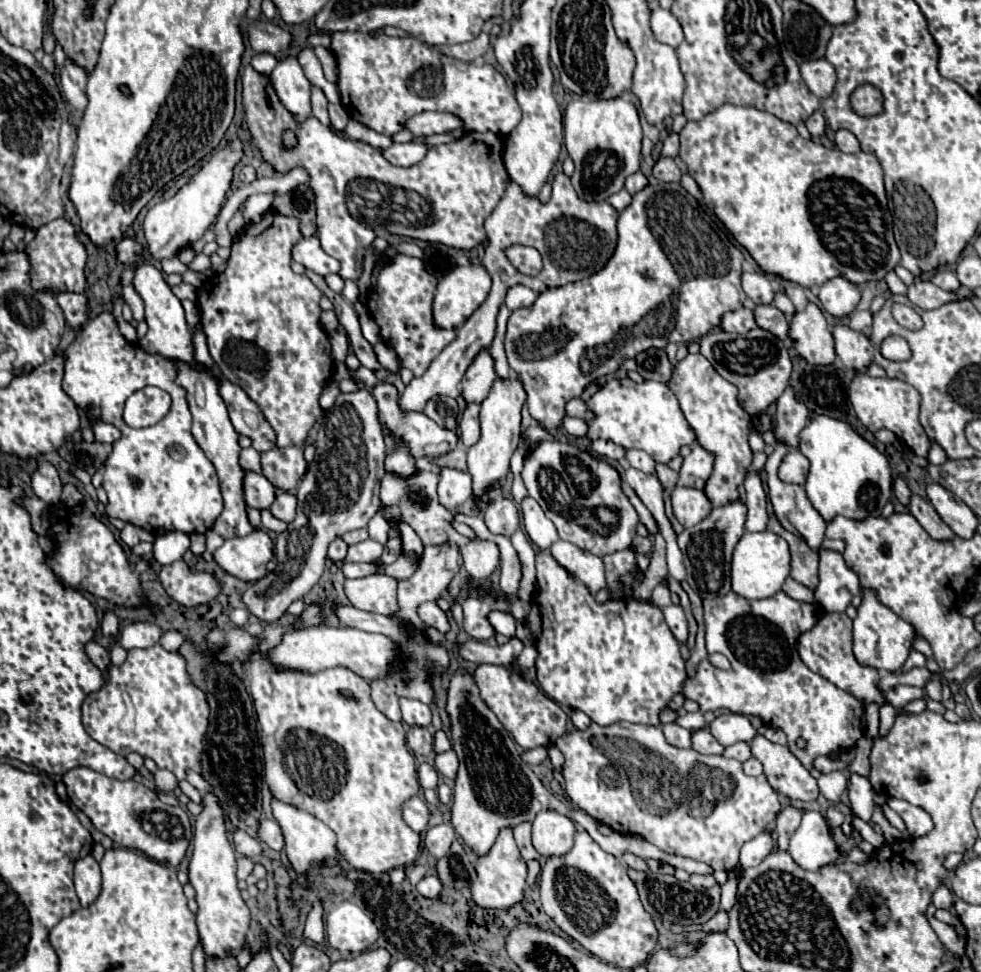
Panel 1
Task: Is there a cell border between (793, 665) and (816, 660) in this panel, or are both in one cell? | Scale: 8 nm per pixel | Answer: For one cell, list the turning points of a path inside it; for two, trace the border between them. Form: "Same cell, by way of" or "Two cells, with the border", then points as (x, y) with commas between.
Two cells, with the border (816, 621), (810, 630), (803, 632), (799, 636), (799, 656), (813, 672), (820, 674), (823, 678), (826, 678), (829, 682), (843, 690)

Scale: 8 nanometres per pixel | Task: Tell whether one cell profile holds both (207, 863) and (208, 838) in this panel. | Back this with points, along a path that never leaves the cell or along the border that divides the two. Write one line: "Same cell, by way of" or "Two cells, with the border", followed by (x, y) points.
Same cell, by way of (210, 851)

